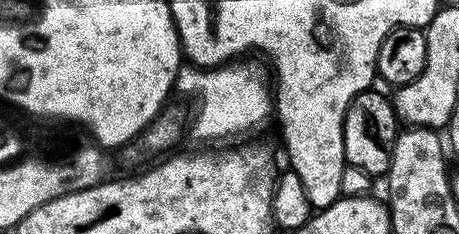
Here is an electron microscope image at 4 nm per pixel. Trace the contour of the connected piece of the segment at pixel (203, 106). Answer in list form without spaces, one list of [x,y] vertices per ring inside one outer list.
[[[232,62],[218,68],[200,69],[193,64],[181,65],[175,89],[198,97],[198,110],[190,122],[190,134],[198,140],[218,140],[244,134],[260,125],[274,108],[271,87],[266,86],[261,74],[246,62]]]

